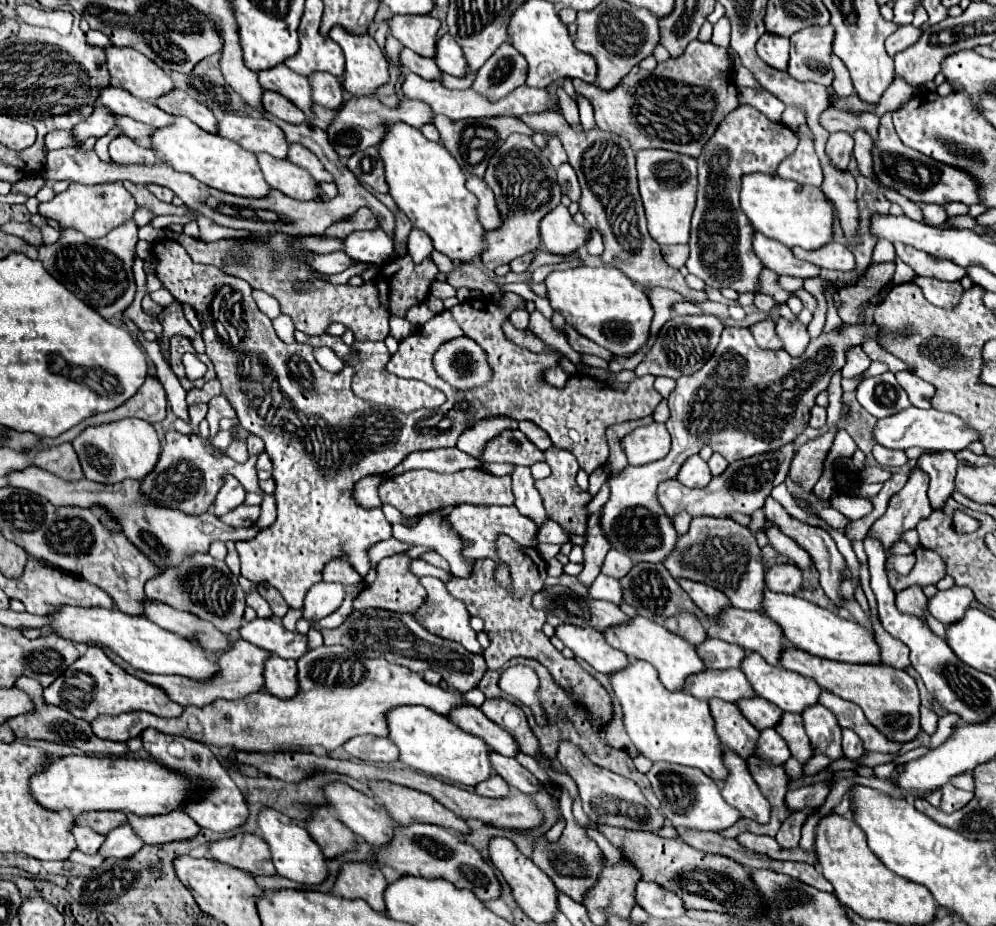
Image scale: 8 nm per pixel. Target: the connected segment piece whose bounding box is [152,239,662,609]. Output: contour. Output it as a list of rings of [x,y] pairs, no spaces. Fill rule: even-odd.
[[[162,239],[162,241],[154,243],[152,255],[158,263],[156,277],[162,281],[162,285],[174,295],[174,299],[178,303],[188,303],[196,311],[196,315],[202,323],[202,337],[206,343],[206,353],[214,363],[214,369],[222,383],[224,395],[228,397],[228,401],[232,403],[232,407],[238,413],[240,425],[244,429],[248,429],[250,433],[258,435],[266,443],[266,453],[270,455],[270,459],[274,463],[272,477],[276,481],[274,497],[278,503],[278,519],[270,527],[260,529],[254,539],[250,539],[246,543],[238,541],[236,549],[238,549],[238,555],[242,561],[242,575],[254,583],[262,583],[262,581],[270,583],[272,587],[276,587],[282,593],[286,603],[294,609],[302,609],[302,599],[304,599],[306,591],[314,583],[322,581],[322,569],[324,569],[326,561],[330,561],[332,557],[346,555],[348,561],[354,565],[354,569],[362,577],[366,577],[366,573],[370,569],[370,559],[366,557],[366,549],[376,541],[392,537],[392,525],[386,521],[382,509],[362,509],[354,503],[352,487],[358,479],[362,479],[366,475],[388,473],[410,451],[454,447],[458,435],[466,427],[474,425],[478,419],[484,419],[488,415],[508,415],[518,421],[528,419],[528,421],[536,423],[550,435],[554,447],[570,451],[578,459],[580,469],[584,469],[590,475],[594,469],[604,465],[608,459],[608,445],[606,445],[606,437],[604,437],[606,427],[610,427],[614,423],[652,415],[656,405],[662,401],[662,395],[654,389],[652,375],[636,377],[630,383],[630,387],[626,389],[626,393],[610,387],[608,383],[604,383],[600,379],[592,379],[592,377],[584,377],[584,375],[570,377],[570,383],[566,383],[564,389],[552,387],[548,381],[544,381],[544,371],[556,367],[558,355],[556,353],[538,355],[538,353],[518,347],[510,339],[506,339],[506,335],[502,331],[504,317],[508,319],[510,313],[514,311],[514,307],[524,307],[522,305],[524,299],[518,297],[516,293],[504,293],[502,299],[498,299],[498,301],[474,297],[466,303],[460,303],[460,305],[452,307],[450,311],[434,315],[422,327],[416,327],[412,331],[412,337],[402,339],[398,353],[392,355],[390,361],[386,363],[386,371],[402,378],[420,379],[428,385],[434,385],[436,389],[444,391],[446,403],[432,411],[414,411],[408,415],[400,413],[400,417],[390,417],[390,411],[386,407],[370,405],[370,403],[354,397],[354,393],[350,391],[350,381],[354,377],[354,369],[350,365],[346,365],[340,373],[330,373],[316,363],[310,345],[298,343],[298,341],[284,343],[282,339],[278,339],[278,335],[272,327],[272,321],[258,309],[258,305],[252,299],[252,287],[244,279],[230,277],[212,265],[194,263],[190,259],[190,255],[186,253],[186,249],[172,239]],[[456,323],[464,329],[464,335],[472,337],[488,353],[488,363],[494,369],[494,377],[484,387],[476,387],[470,391],[458,391],[458,389],[450,387],[448,383],[444,383],[432,367],[432,355],[436,353],[436,349],[444,341],[460,335],[460,327],[456,327]],[[248,355],[260,357],[260,361],[270,369],[270,373],[276,377],[276,383],[280,389],[278,393],[270,393],[268,383],[252,379],[252,369],[248,373],[244,371],[242,363],[248,359]]]

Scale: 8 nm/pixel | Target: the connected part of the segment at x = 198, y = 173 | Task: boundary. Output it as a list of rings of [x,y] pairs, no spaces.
[[[176,115],[174,123],[162,129],[154,129],[150,137],[152,149],[162,163],[168,163],[174,171],[184,171],[206,183],[208,187],[242,195],[242,197],[264,197],[270,187],[262,177],[262,171],[256,163],[256,155],[238,147],[238,143],[228,141],[220,135],[212,135],[192,123],[188,117]]]

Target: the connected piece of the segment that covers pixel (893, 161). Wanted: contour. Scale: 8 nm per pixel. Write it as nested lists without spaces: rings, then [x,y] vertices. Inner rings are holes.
[[[888,112],[880,119],[880,135],[872,149],[874,171],[878,175],[878,181],[884,187],[896,189],[910,201],[924,201],[924,203],[938,203],[938,205],[946,201],[960,201],[966,205],[980,203],[980,183],[976,183],[976,179],[972,179],[968,171],[948,167],[946,163],[928,159],[926,155],[920,155],[918,151],[912,151],[910,147],[906,147],[894,131],[891,116],[892,112]]]

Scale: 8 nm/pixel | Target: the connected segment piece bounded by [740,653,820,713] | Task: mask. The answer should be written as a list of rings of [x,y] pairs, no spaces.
[[[748,653],[744,663],[740,663],[740,669],[744,671],[746,679],[750,681],[750,685],[754,687],[756,695],[768,699],[770,703],[778,705],[782,711],[792,711],[792,713],[802,713],[804,707],[814,705],[818,701],[820,695],[820,685],[814,679],[808,679],[804,675],[798,675],[794,671],[782,669],[782,667],[772,667],[770,663],[766,663],[760,655],[756,653]]]

